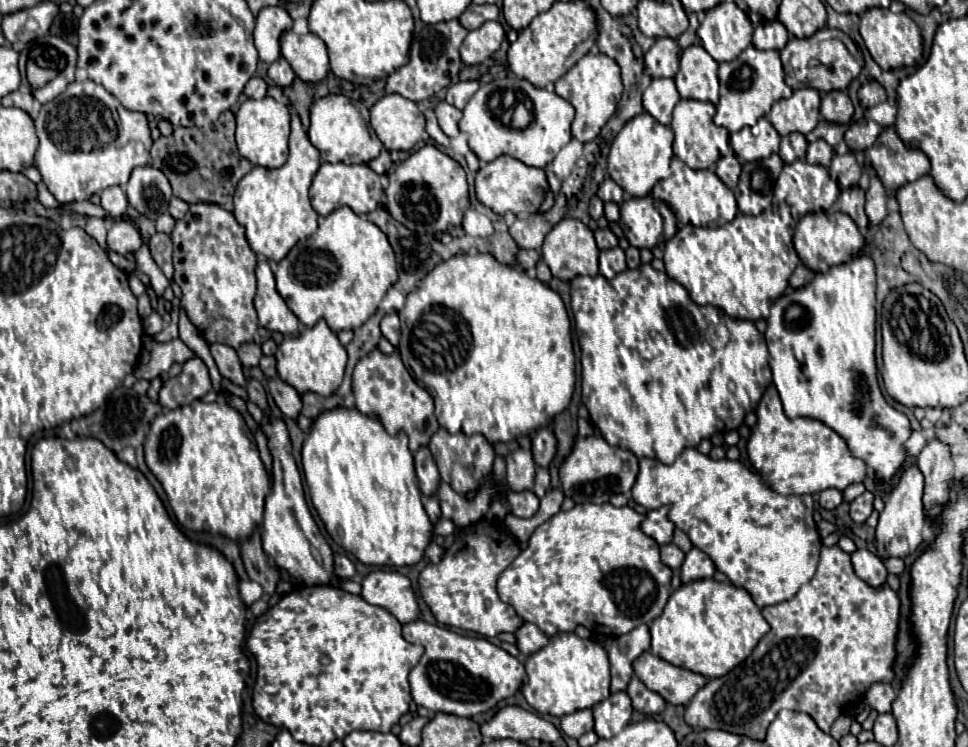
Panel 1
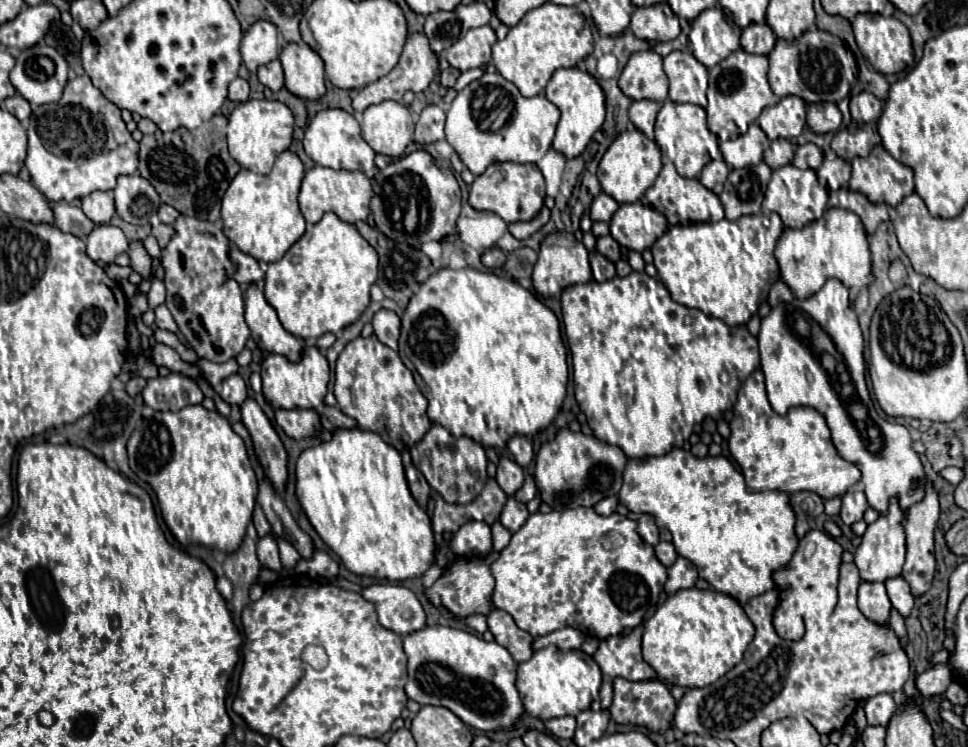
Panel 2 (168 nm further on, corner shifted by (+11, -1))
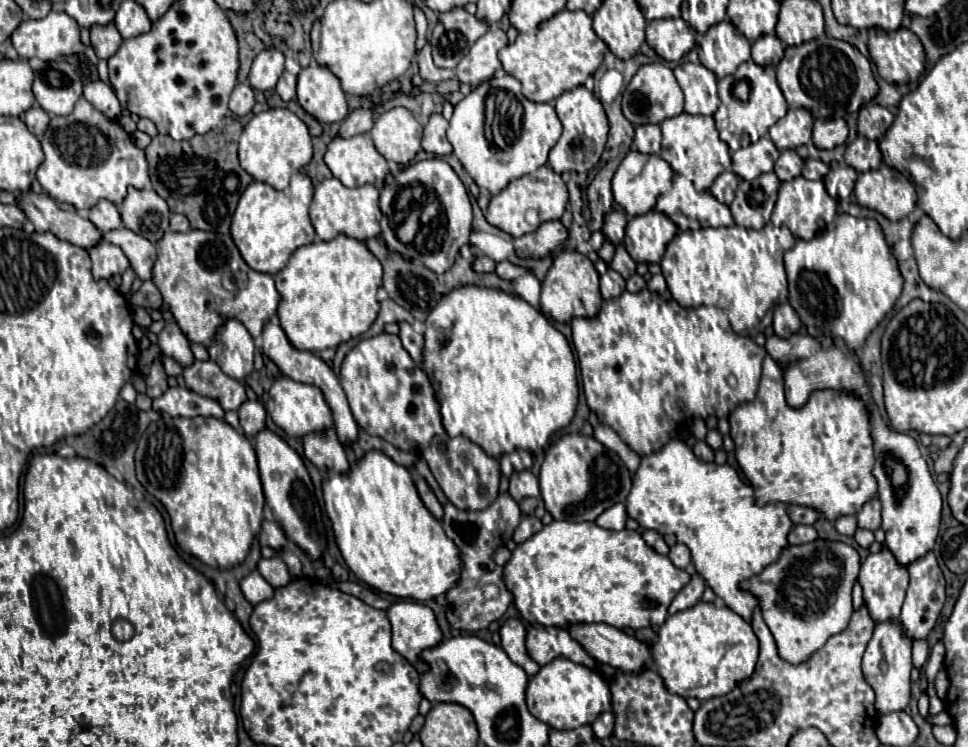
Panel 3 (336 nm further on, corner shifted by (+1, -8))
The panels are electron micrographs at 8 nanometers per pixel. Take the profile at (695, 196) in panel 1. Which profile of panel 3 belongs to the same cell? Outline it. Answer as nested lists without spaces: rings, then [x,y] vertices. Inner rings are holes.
[[[673,171],[670,183],[670,191],[658,197],[654,209],[664,213],[682,231],[734,225],[730,209],[724,203],[716,203],[708,191],[696,191],[686,177]]]

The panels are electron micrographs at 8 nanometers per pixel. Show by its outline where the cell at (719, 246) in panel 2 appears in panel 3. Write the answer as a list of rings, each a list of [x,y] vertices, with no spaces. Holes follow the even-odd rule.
[[[772,223],[760,231],[738,225],[680,231],[666,247],[660,263],[662,275],[680,307],[714,305],[726,309],[732,329],[740,335],[754,337],[772,323],[774,307],[788,299],[782,255],[794,243],[796,237],[786,227],[776,229]]]

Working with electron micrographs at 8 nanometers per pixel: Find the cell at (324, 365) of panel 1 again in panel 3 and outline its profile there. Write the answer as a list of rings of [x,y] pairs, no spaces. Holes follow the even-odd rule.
[[[280,375],[270,391],[268,391],[268,401],[266,401],[266,411],[270,413],[272,421],[288,435],[294,439],[302,439],[308,433],[316,431],[326,431],[332,425],[332,411],[324,401],[324,395],[318,387],[314,385],[304,385],[296,383],[286,375]]]

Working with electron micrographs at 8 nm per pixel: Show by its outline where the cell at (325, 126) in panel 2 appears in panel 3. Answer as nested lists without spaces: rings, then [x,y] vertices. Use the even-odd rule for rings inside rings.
[[[368,133],[354,135],[352,139],[336,137],[328,145],[324,161],[332,175],[346,187],[360,187],[366,183],[376,189],[384,187],[388,161],[378,153]]]

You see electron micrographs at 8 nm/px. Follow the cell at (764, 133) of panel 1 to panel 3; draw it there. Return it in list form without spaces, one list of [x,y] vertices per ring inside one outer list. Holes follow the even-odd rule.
[[[760,137],[758,143],[752,143],[744,149],[738,149],[732,155],[732,171],[746,181],[760,177],[762,173],[770,173],[774,169],[774,161],[778,159],[778,149],[766,137]]]

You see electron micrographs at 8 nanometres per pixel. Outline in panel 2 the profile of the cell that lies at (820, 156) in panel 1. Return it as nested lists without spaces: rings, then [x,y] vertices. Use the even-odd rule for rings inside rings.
[[[816,144],[798,146],[792,164],[796,168],[812,168],[812,170],[818,170],[820,164],[822,164],[822,152],[820,152],[820,148]]]

